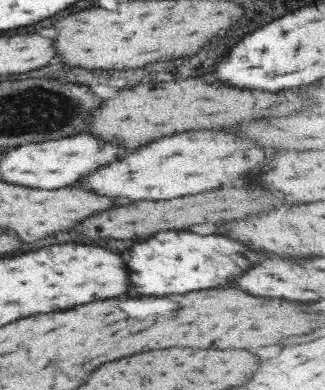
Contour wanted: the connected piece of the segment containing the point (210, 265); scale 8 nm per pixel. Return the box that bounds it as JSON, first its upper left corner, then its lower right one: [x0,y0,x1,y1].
[128,231,256,297]

